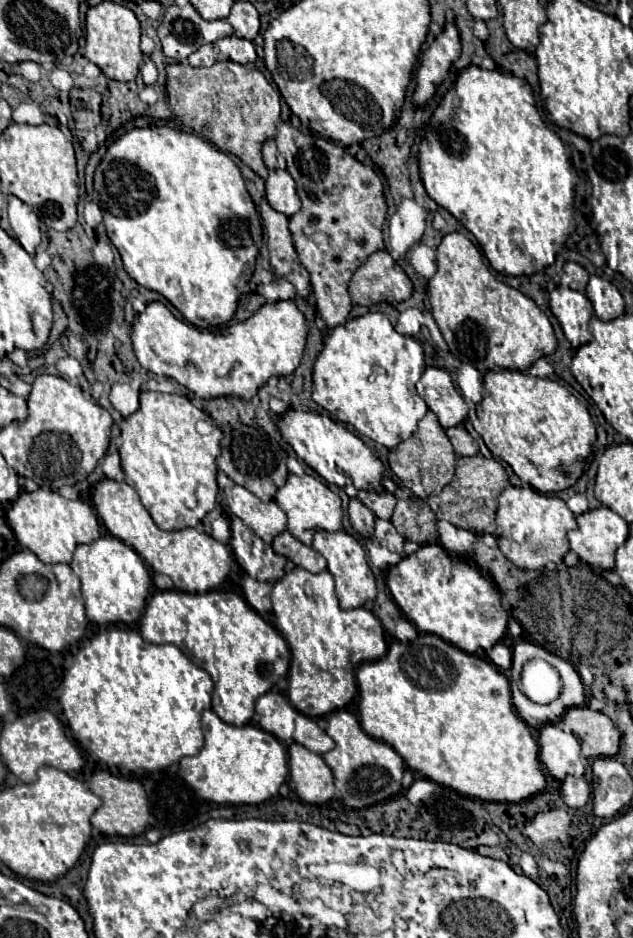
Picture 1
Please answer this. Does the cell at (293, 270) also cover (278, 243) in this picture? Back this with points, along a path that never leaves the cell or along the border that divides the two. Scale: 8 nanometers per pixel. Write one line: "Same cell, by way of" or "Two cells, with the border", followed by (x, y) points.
Same cell, by way of (288, 255)

